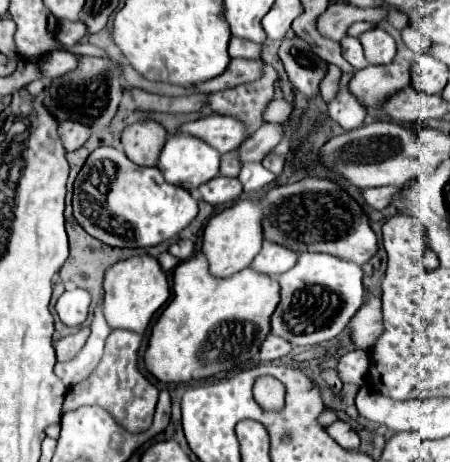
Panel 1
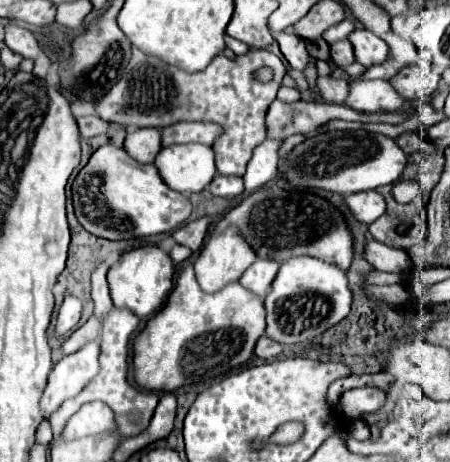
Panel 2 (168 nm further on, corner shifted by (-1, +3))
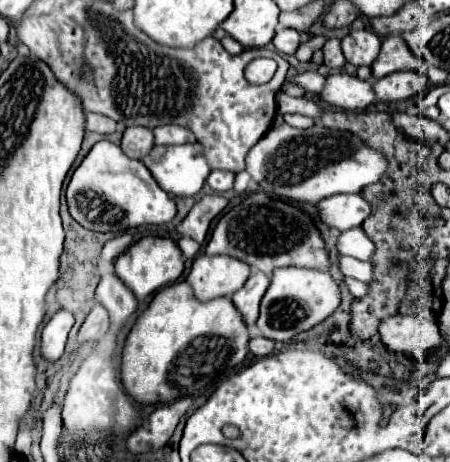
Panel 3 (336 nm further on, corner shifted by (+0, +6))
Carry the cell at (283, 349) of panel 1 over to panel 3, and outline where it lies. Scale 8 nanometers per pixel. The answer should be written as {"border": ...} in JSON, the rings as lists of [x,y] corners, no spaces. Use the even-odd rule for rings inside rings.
{"border":[[[254,337],[254,339],[250,339],[250,351],[256,355],[256,357],[266,357],[266,355],[270,355],[272,351],[274,351],[274,341],[270,341],[270,339],[266,339],[266,337]]]}

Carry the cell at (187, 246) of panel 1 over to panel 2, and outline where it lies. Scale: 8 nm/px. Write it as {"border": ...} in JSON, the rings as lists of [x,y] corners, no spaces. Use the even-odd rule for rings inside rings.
{"border":[[[211,216],[197,218],[197,220],[181,226],[179,230],[175,230],[175,232],[173,232],[173,238],[175,238],[179,244],[183,244],[183,246],[191,248],[193,252],[197,252],[197,250],[201,248],[201,244],[203,244],[203,238],[205,238],[205,234],[207,234],[207,228],[209,228],[211,220],[213,220]]]}

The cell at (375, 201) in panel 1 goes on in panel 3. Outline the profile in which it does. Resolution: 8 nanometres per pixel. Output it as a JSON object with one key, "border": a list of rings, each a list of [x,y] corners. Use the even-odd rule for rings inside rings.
{"border":[[[362,193],[354,195],[334,195],[326,197],[318,203],[322,221],[340,231],[362,225],[366,217],[372,213],[372,203],[362,197]]]}

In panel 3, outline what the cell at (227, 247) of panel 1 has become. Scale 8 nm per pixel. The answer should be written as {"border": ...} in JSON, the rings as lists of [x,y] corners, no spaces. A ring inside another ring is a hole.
{"border":[[[200,255],[194,259],[188,281],[198,299],[234,295],[250,275],[250,265],[228,255]]]}

